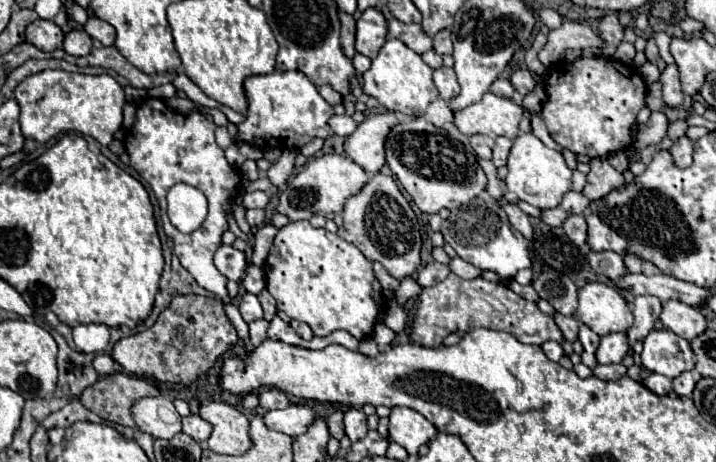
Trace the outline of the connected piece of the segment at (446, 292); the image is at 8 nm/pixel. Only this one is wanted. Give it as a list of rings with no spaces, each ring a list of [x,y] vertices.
[[[448,274],[442,282],[424,288],[418,296],[418,308],[410,322],[410,338],[426,348],[440,348],[442,340],[450,332],[470,332],[474,328],[502,330],[512,334],[524,344],[542,344],[546,340],[562,342],[564,336],[556,330],[556,324],[550,316],[542,314],[536,302],[528,302],[516,292],[512,292],[502,282],[488,282],[484,278],[464,280],[456,274]]]

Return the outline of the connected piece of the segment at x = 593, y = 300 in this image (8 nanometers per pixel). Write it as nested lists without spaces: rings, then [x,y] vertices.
[[[600,282],[586,284],[578,292],[578,310],[574,316],[598,336],[626,332],[634,322],[624,296],[614,286]]]

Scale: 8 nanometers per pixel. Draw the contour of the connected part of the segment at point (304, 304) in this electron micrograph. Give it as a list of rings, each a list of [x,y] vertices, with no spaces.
[[[308,220],[290,222],[278,230],[270,254],[264,262],[264,274],[266,288],[274,296],[278,310],[292,320],[306,322],[314,336],[326,336],[338,328],[348,330],[358,340],[372,336],[378,314],[378,306],[372,298],[372,262],[368,262],[368,258],[364,258],[356,246],[342,240],[338,234],[332,234],[326,228],[314,228]]]

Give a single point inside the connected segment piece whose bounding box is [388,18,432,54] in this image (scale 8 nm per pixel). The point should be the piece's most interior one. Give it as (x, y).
(412, 35)

